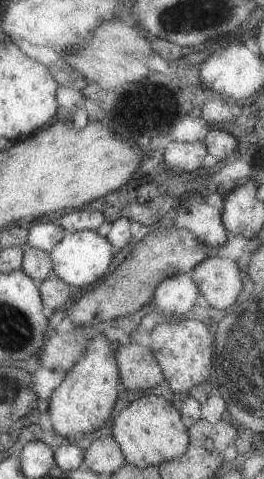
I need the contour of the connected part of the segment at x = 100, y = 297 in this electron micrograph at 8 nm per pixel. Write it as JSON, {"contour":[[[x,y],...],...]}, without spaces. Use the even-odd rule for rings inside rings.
{"contour":[[[175,226],[159,228],[149,232],[133,248],[122,262],[108,276],[102,278],[101,284],[89,292],[85,292],[75,301],[70,302],[66,316],[72,320],[72,326],[85,325],[98,327],[105,321],[117,316],[132,314],[151,299],[153,289],[167,277],[188,273],[203,259],[208,257],[226,257],[238,263],[242,254],[248,253],[245,248],[247,239],[239,235],[227,235],[224,243],[215,247],[207,247],[197,241],[185,228]]]}

